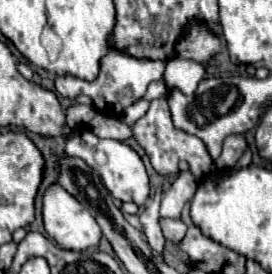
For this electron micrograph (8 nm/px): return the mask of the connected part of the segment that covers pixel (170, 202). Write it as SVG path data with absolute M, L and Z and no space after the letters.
M182 164L180 168L182 172L174 178L174 184L170 190L164 192L162 196L162 204L160 204L160 218L180 218L182 206L192 198L192 194L196 192L198 180L188 172L188 168Z

